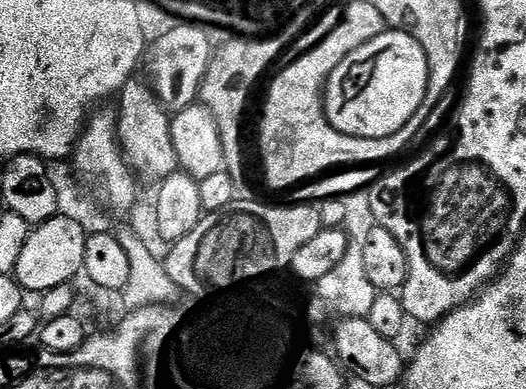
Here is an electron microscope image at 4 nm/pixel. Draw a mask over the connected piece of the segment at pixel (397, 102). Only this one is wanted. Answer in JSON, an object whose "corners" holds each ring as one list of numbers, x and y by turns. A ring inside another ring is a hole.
{"corners":[[400,29,383,31,371,43,363,43,363,47,353,49,339,67,329,76,323,90,325,103,325,117,343,135,362,137,363,139,383,139,401,131,404,125,409,124,411,115,419,111,419,103,425,101,429,90,429,64,423,47,410,33]]}

